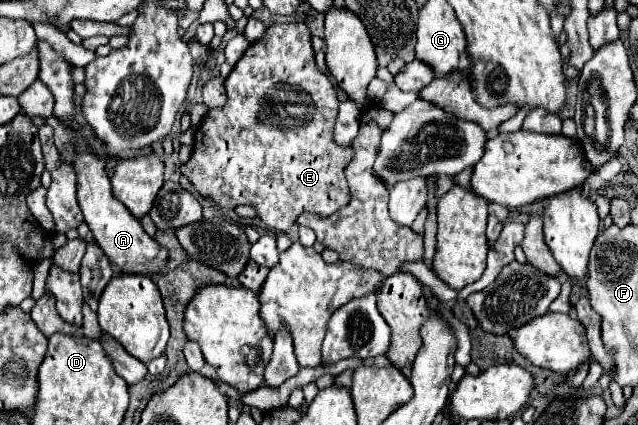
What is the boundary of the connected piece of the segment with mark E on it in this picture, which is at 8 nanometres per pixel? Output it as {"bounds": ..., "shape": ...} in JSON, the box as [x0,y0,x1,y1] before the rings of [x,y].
{"bounds":[181,24,355,232],"shape":[[[305,24],[269,26],[265,36],[255,40],[235,64],[225,80],[225,90],[229,96],[227,104],[221,110],[209,110],[195,134],[195,152],[191,160],[181,166],[181,172],[201,196],[213,198],[223,208],[241,204],[253,206],[257,218],[279,232],[289,232],[295,218],[303,212],[329,216],[349,202],[345,168],[355,152],[351,146],[339,146],[333,140],[339,108],[337,88],[329,76],[317,70],[311,32]]]}

